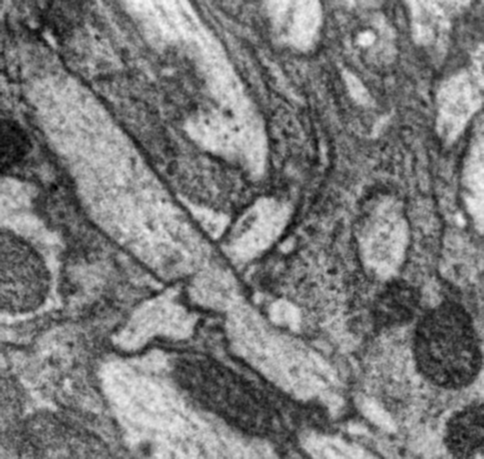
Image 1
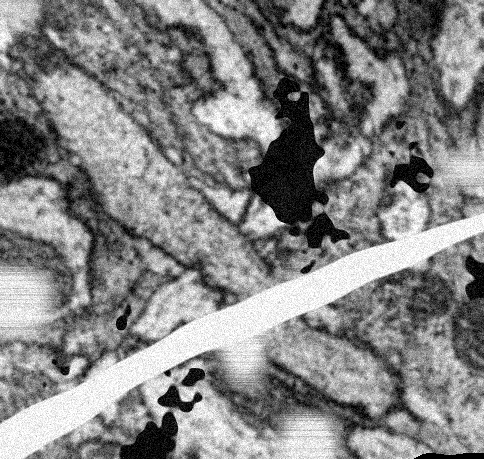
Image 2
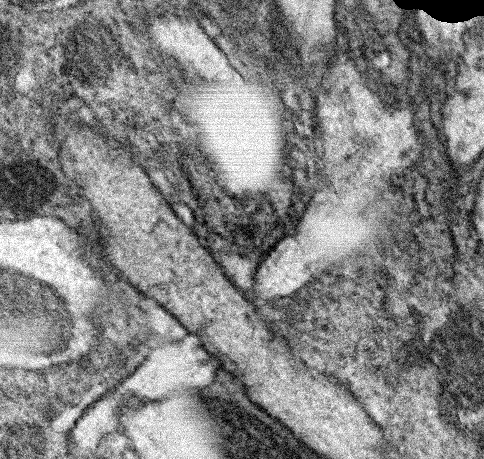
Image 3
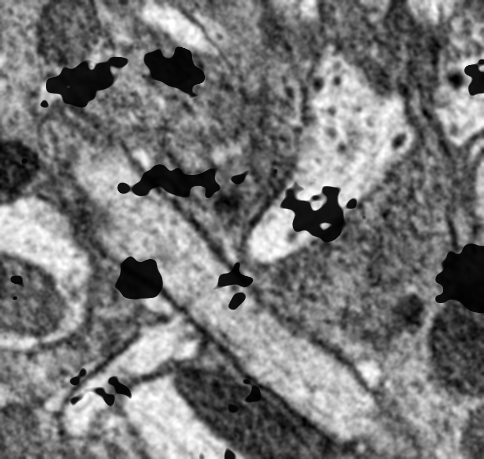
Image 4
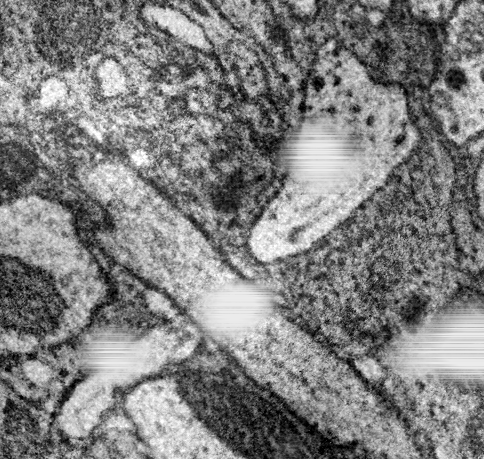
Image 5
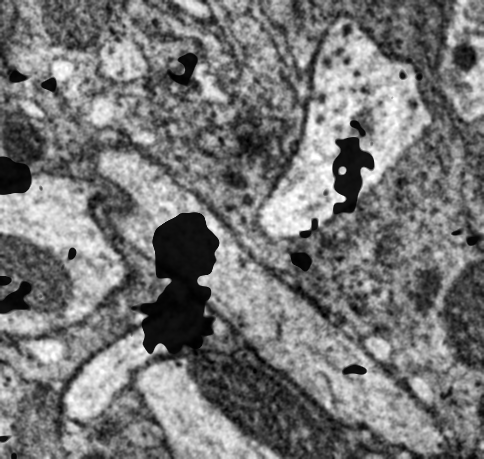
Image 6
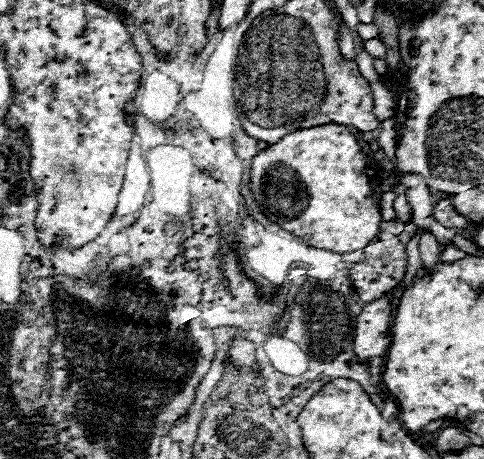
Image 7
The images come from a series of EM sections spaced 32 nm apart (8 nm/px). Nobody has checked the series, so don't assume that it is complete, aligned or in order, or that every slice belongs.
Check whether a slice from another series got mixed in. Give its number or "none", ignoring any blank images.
7

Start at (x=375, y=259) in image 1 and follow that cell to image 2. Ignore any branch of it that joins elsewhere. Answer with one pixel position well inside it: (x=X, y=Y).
(x=405, y=213)

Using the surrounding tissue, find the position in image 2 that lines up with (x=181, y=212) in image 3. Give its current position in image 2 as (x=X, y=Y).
(x=170, y=154)

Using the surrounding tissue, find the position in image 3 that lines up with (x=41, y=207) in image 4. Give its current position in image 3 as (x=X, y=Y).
(x=58, y=227)

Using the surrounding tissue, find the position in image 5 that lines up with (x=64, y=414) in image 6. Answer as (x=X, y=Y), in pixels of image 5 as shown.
(x=55, y=434)

